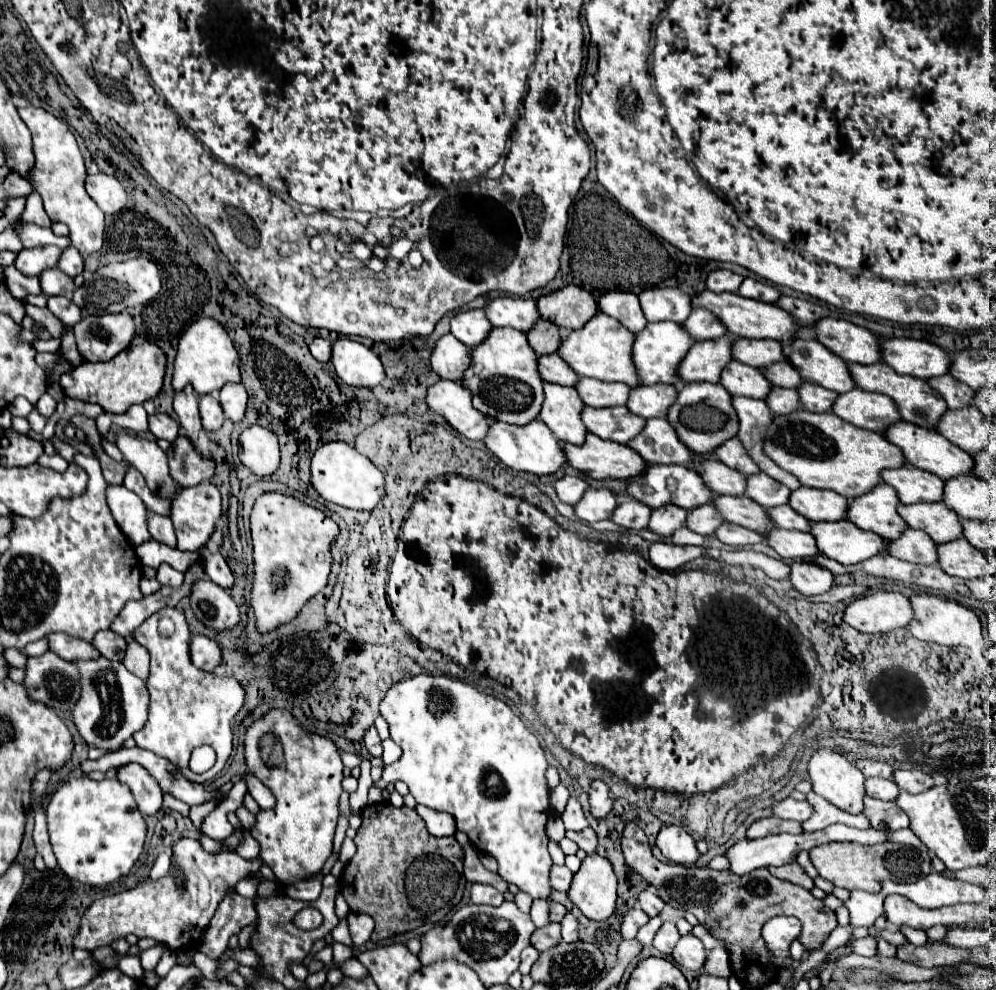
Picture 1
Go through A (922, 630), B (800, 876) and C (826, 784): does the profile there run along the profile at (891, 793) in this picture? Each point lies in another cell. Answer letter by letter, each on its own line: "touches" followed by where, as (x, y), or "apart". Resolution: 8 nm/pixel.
A: apart
B: apart
C: touches (865, 787)

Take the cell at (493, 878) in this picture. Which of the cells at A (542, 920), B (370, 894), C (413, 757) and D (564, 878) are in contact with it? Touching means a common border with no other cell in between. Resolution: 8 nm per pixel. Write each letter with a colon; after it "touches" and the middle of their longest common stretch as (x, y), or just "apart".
A: apart
B: touches (463, 856)
C: touches (468, 838)
D: apart

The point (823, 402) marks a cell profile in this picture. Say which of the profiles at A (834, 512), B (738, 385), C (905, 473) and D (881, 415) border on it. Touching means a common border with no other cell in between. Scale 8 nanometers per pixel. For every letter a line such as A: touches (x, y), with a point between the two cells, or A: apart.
A: apart
B: apart
C: apart
D: touches (834, 402)

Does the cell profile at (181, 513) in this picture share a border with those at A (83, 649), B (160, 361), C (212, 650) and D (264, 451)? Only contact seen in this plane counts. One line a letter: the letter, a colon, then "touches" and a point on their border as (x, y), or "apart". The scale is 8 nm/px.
A: apart
B: apart
C: apart
D: apart

